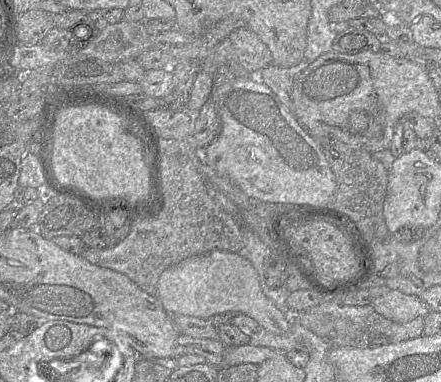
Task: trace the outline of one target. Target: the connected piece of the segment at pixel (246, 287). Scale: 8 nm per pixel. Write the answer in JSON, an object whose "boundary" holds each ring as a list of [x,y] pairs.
{"boundary":[[[214,250],[166,268],[158,280],[156,296],[169,315],[212,318],[226,312],[241,312],[255,319],[264,330],[279,335],[291,326],[291,314],[282,312],[265,296],[255,268],[238,253]]]}

